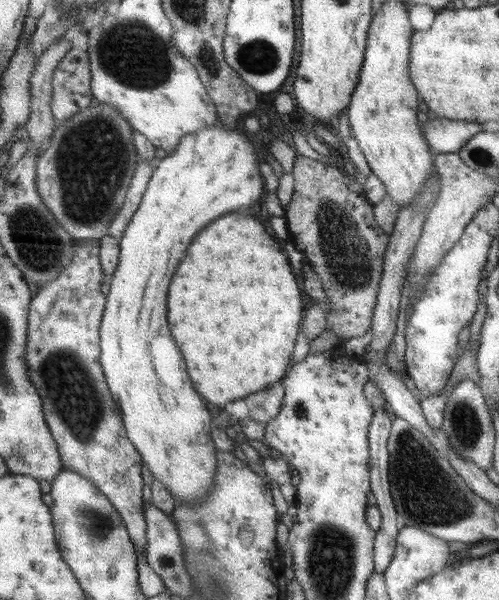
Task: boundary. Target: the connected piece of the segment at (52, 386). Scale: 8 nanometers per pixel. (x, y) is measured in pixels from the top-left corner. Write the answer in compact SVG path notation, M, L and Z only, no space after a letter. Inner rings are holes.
M88 240L82 246L74 248L74 262L62 272L62 276L58 276L58 280L52 280L50 284L38 288L38 296L32 300L30 310L30 346L26 348L28 350L26 360L30 366L30 378L38 386L38 392L42 394L46 406L46 422L50 426L50 432L54 432L66 470L82 474L84 478L94 482L98 490L110 496L118 512L122 512L140 556L148 558L150 524L146 520L146 504L142 494L144 458L138 452L138 448L134 448L134 442L130 442L128 438L120 404L114 398L114 392L106 376L106 368L102 364L102 320L106 316L106 306L108 306L108 274L102 264L102 242Z

